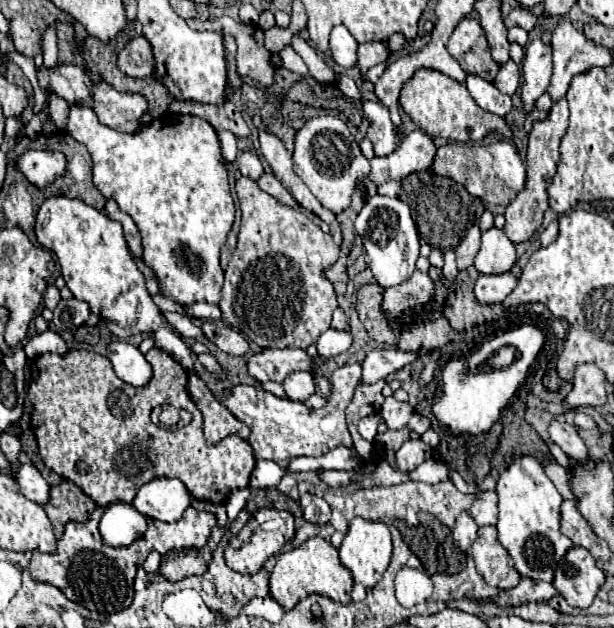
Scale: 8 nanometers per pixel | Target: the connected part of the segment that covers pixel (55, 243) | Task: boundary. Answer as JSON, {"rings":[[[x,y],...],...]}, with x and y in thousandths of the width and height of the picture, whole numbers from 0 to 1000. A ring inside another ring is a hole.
{"rings":[[[85,312],[62,334],[59,379],[68,395],[81,398],[94,411],[101,443],[107,446],[114,465],[127,478],[143,481],[153,500],[166,500],[166,506],[176,510],[182,532],[205,538],[225,529],[251,529],[254,554],[274,561],[303,589],[313,589],[313,557],[270,516],[261,492],[244,475],[235,436],[215,414],[195,354],[179,350],[169,338],[130,318],[111,312]]]}

